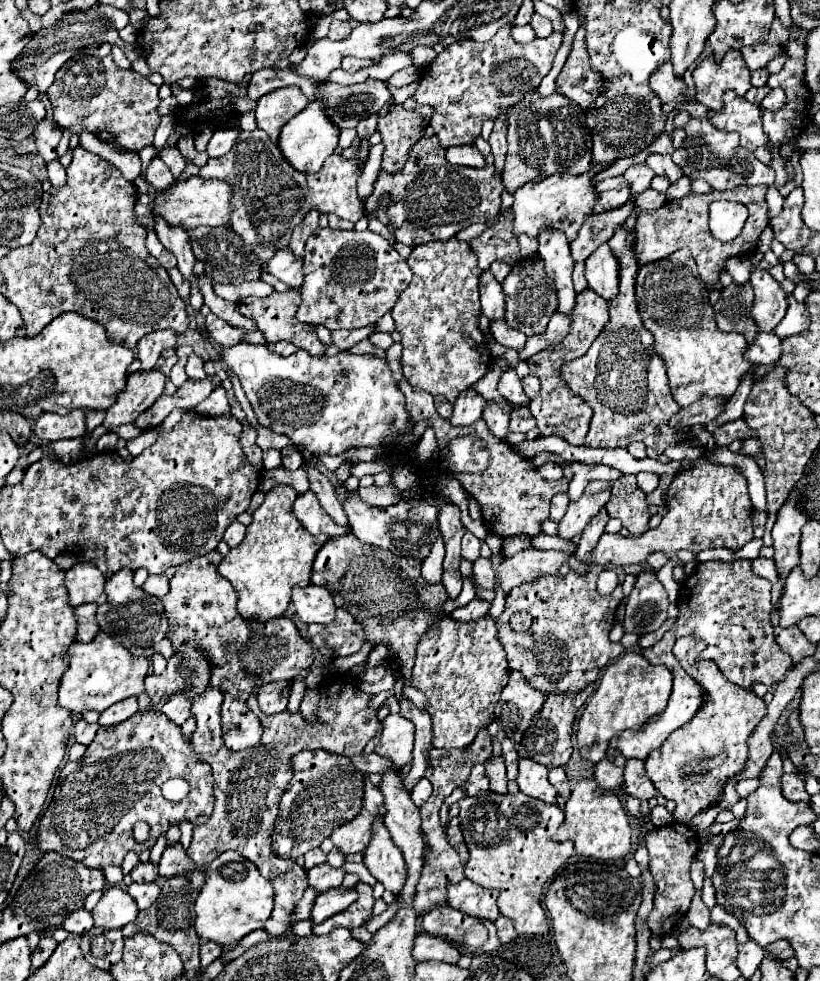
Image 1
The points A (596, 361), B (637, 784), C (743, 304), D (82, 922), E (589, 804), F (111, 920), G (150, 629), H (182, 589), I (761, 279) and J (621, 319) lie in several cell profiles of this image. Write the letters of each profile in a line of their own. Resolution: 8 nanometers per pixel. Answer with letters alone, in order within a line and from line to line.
A J
B
C
D
E
F
G
H
I

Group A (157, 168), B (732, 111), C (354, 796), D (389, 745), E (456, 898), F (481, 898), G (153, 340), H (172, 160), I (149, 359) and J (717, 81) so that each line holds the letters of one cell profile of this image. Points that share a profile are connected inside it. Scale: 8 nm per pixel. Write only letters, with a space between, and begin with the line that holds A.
A
B
C
D
E F
G I
H
J

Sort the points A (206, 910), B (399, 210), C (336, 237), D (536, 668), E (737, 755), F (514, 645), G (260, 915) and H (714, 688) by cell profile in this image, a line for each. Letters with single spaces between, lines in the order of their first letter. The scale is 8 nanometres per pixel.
A G
B
C
D F
E H

